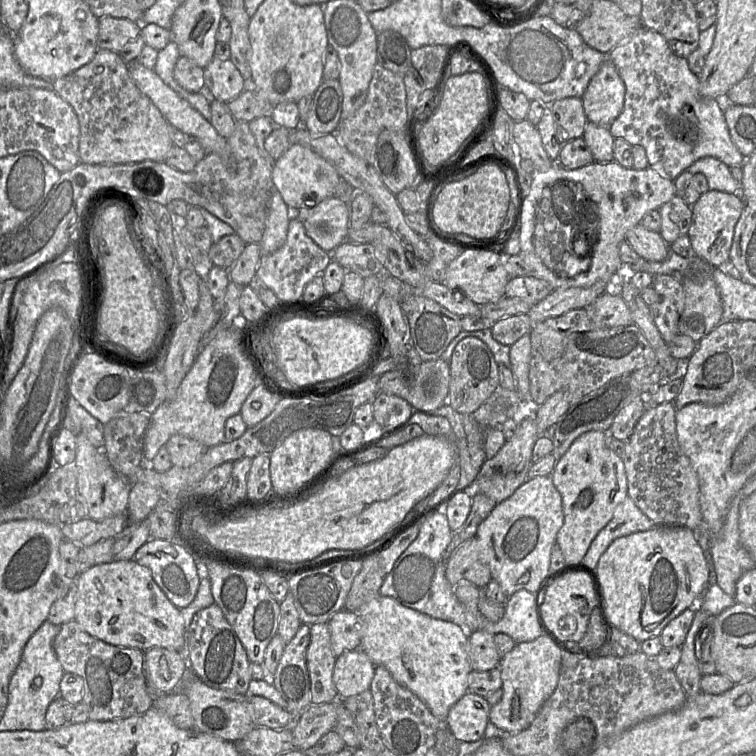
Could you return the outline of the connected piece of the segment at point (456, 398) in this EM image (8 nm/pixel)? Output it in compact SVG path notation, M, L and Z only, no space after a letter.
M467 337L461 340L450 361L448 405L464 414L474 413L495 392L499 384L499 365L489 347L480 339Z

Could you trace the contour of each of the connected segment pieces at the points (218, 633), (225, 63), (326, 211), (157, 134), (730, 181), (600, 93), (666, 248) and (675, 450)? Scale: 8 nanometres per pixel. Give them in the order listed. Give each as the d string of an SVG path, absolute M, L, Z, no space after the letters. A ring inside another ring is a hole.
M211 606L197 612L187 631L188 665L209 687L246 695L252 680L250 660L233 627L225 618L219 606Z
M213 57L204 68L206 93L216 100L229 102L244 91L244 79L230 59Z
M337 197L292 213L304 225L307 235L325 252L332 254L347 239L349 206Z
M98 49L96 51L93 59L72 73L52 80L52 90L54 90L60 97L67 101L74 109L75 113L79 119L80 125L80 141L79 141L79 154L80 161L88 164L127 164L134 162L142 162L145 160L151 161L165 161L167 154L170 151L171 147L174 145L173 140L170 137L169 133L169 123L161 114L159 109L154 105L154 103L143 94L139 88L136 86L133 81L129 70L128 63L124 62L119 55L119 52L107 50L107 49Z
M711 156L695 161L687 171L693 175L703 173L711 190L724 191L740 195L740 185L731 174L730 167Z
M607 55L581 97L588 122L609 127L623 110L625 91L625 84Z
M642 223L630 228L625 240L640 257L649 261L664 261L670 251L670 245L660 232L651 231Z
M671 403L648 404L626 440L623 458L628 496L655 525L702 528L699 503L699 479L696 470L678 442L677 408Z

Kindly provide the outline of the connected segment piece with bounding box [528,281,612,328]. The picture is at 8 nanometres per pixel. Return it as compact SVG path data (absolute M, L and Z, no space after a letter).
M598 281L589 287L554 289L546 298L533 305L528 312L532 328L548 318L561 316L570 310L589 307L597 297L611 287L610 281Z

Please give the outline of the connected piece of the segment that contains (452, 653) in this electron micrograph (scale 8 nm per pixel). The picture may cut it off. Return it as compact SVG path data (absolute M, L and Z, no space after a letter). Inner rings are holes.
M380 594L367 601L357 614L362 625L362 642L359 649L369 656L375 666L385 667L397 683L420 698L434 716L445 721L450 708L469 691L472 667L467 631L458 624L433 618Z

